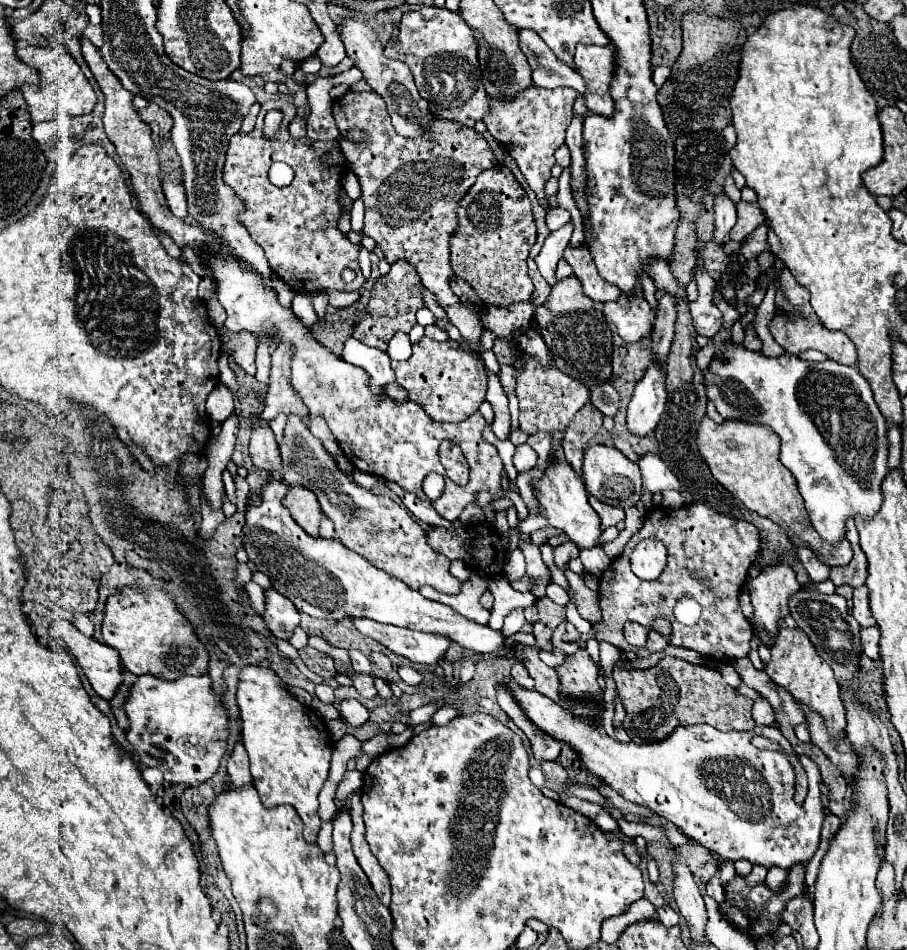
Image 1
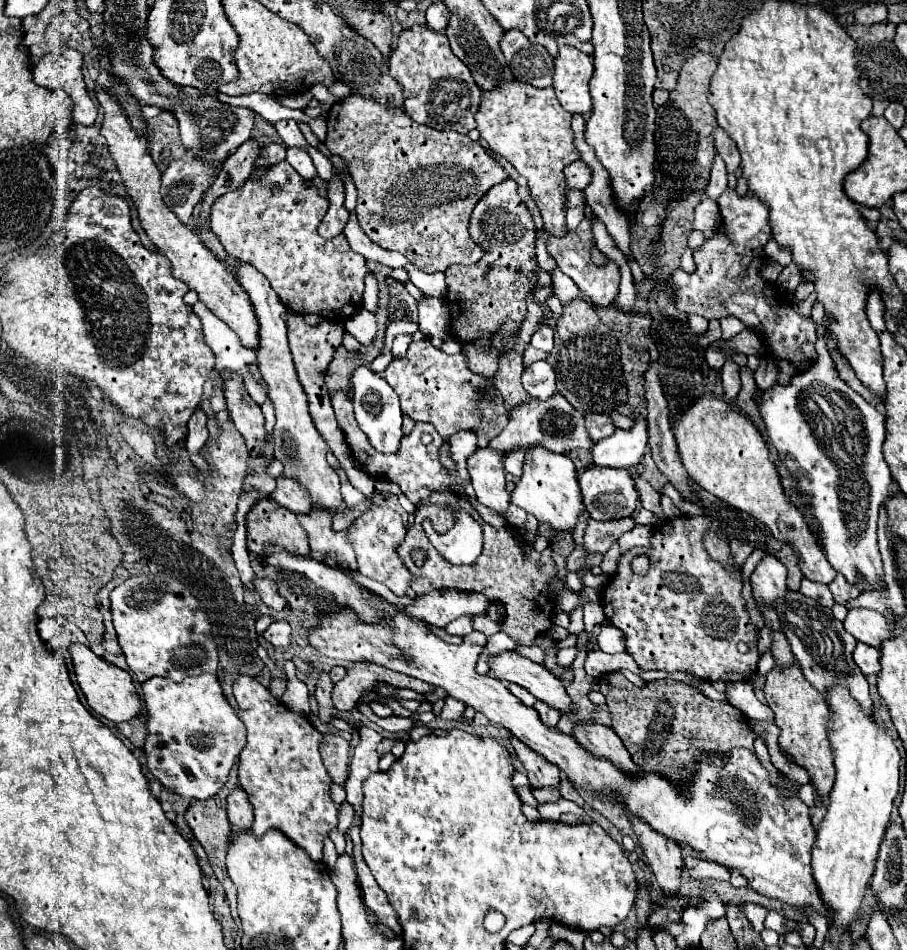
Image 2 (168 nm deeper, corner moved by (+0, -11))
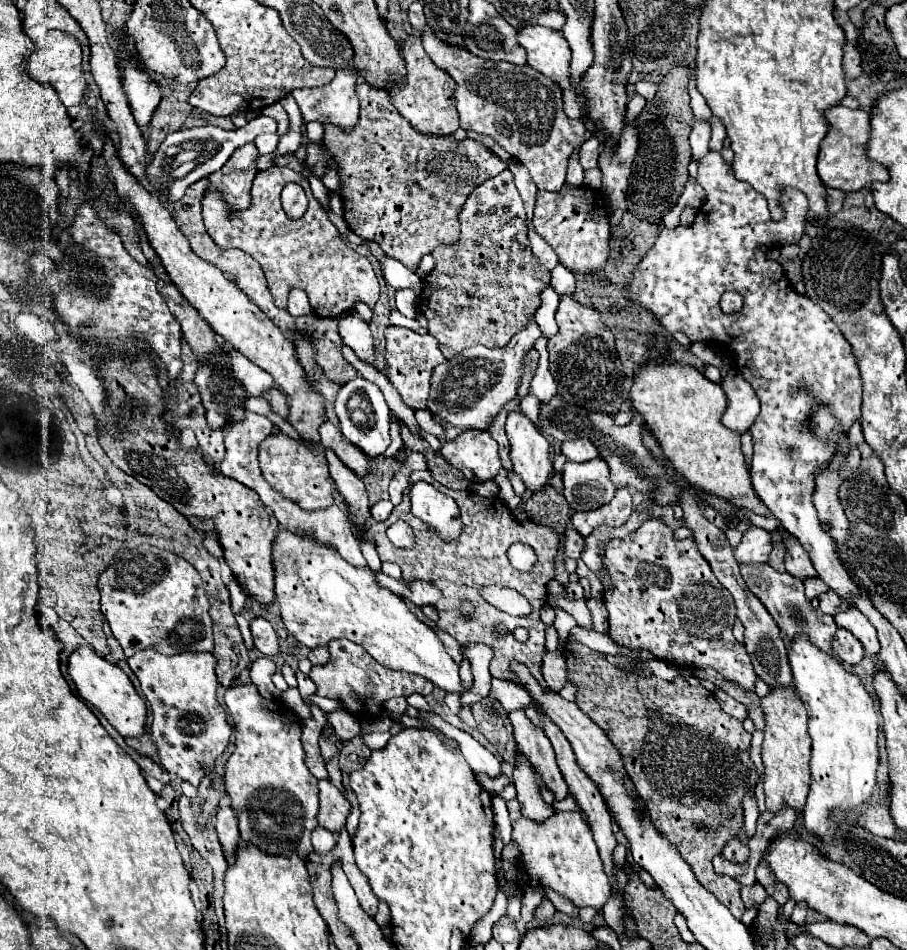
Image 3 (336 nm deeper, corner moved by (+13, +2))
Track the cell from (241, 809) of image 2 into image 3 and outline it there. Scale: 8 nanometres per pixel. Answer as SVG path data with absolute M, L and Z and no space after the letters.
M230 805L220 807L216 813L216 831L220 835L220 843L224 849L224 855L228 861L232 861L236 847L240 845L240 833L238 833L238 819Z

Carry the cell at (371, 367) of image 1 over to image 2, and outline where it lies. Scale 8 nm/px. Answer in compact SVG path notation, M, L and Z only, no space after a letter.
M361 366L359 370L355 370L351 386L355 390L353 396L353 406L355 406L355 420L361 428L361 432L367 436L369 444L383 452L383 454L395 454L399 450L399 442L403 438L401 432L401 408L399 408L399 398L395 394L395 390L375 372L371 372L367 366Z

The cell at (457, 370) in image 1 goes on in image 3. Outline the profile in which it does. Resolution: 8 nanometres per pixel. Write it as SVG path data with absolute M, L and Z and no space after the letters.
M388 327L384 331L386 337L386 351L384 351L384 369L390 385L400 393L402 401L412 409L428 409L430 399L430 377L436 365L440 365L444 355L440 353L438 341L432 335L420 335L412 329L402 327Z

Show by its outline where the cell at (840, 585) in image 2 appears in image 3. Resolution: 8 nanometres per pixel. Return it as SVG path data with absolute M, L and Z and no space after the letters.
M828 589L826 593L822 593L822 597L818 597L818 599L820 599L820 609L824 613L828 613L828 615L834 615L834 613L838 613L838 611L842 611L842 609L848 607L846 601L842 601L842 597L838 597L832 589Z

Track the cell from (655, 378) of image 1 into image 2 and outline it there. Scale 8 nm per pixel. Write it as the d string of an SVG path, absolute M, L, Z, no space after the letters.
M641 416L633 430L625 432L621 428L615 430L615 434L595 442L591 448L593 464L595 466L609 466L609 468L633 468L639 464L643 454L647 452L647 420Z

